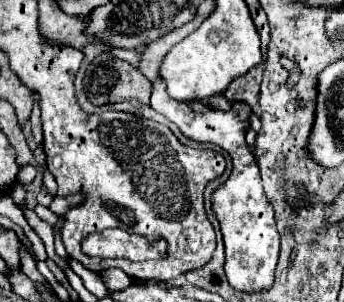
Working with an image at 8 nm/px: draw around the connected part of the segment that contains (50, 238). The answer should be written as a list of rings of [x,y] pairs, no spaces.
[[[23,211],[23,213],[25,213],[25,217],[27,217],[27,221],[29,221],[29,225],[35,229],[35,233],[37,233],[37,235],[41,237],[41,241],[45,243],[47,255],[49,255],[61,269],[71,269],[69,263],[55,253],[55,245],[53,245],[53,243],[55,243],[55,233],[53,233],[53,229],[51,229],[43,219],[39,219],[39,217],[35,215],[35,211]]]

